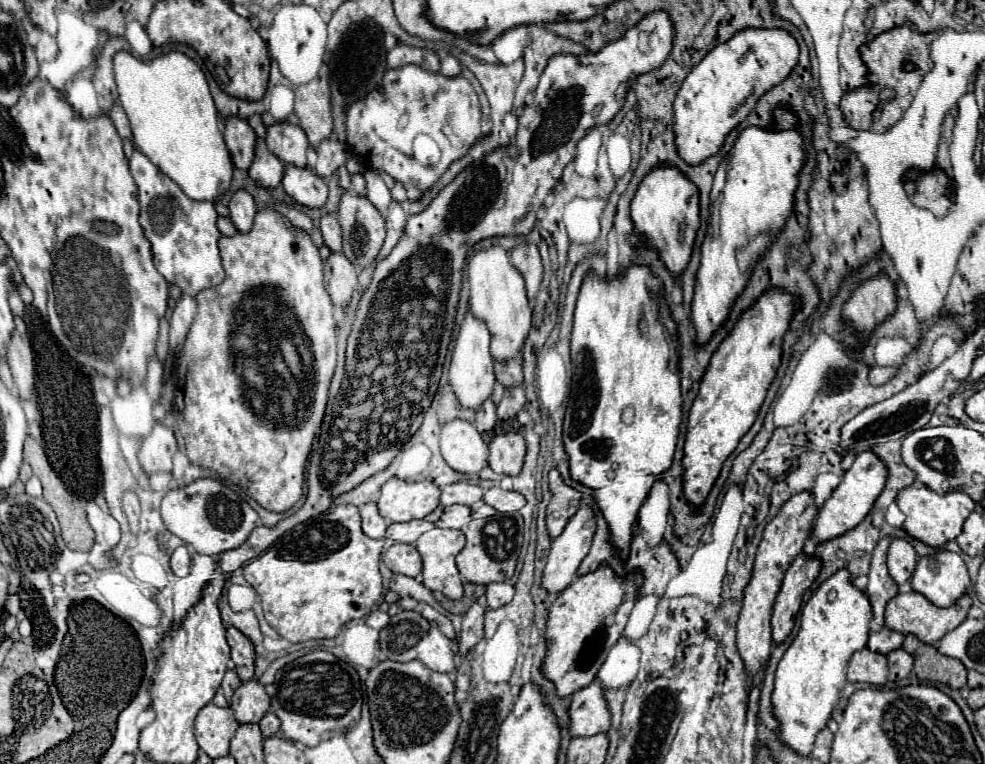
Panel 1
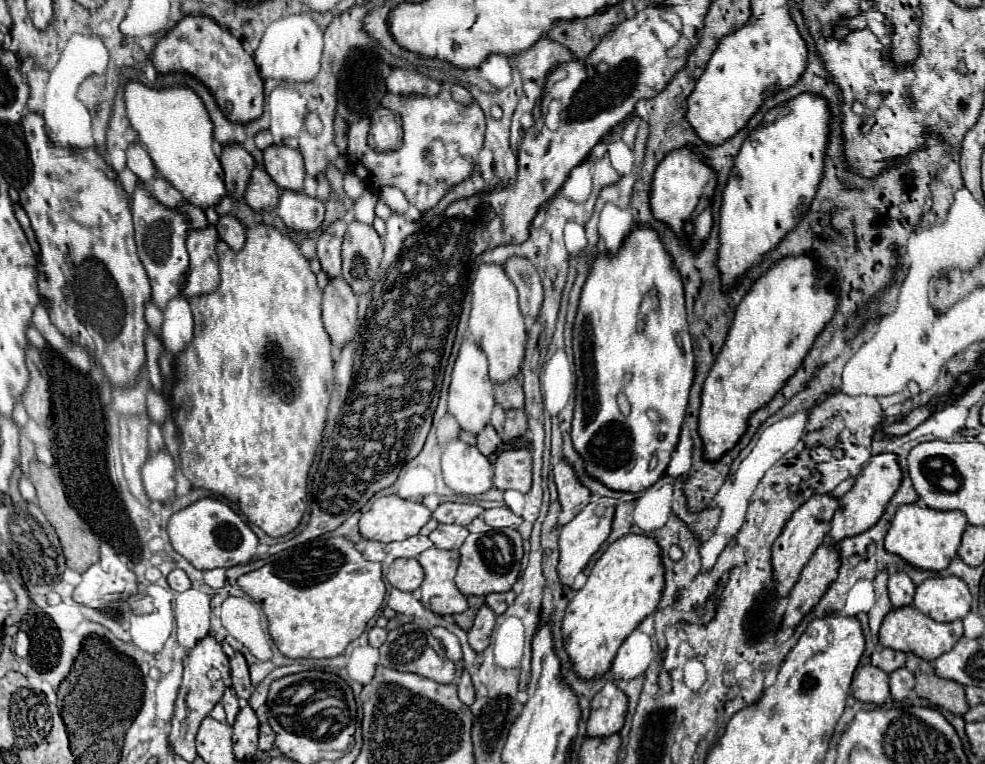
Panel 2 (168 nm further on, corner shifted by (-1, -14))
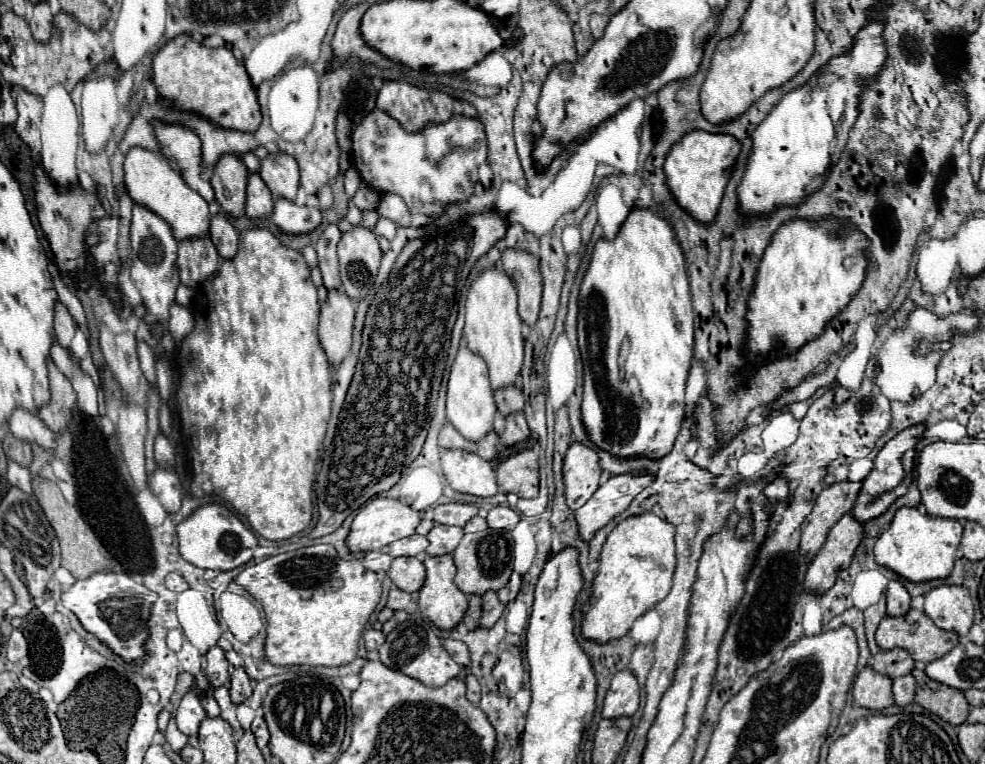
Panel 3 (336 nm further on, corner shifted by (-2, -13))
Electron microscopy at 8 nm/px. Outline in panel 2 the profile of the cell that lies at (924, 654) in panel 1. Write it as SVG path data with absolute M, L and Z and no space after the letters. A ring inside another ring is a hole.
M908 654L906 668L916 676L914 690L920 698L926 698L932 704L946 708L958 716L962 716L968 710L964 686L954 680L946 680L946 678L936 676L934 666L930 662L926 662L914 654Z

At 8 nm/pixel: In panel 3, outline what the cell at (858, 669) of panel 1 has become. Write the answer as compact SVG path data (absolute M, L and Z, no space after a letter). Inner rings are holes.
M865 667L853 683L853 699L859 707L867 707L871 711L883 711L885 707L891 707L891 679L871 667Z

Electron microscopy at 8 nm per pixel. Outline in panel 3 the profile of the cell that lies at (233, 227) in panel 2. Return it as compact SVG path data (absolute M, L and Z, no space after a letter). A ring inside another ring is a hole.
M223 213L215 215L211 219L211 229L209 229L209 237L215 243L215 249L219 253L219 257L223 259L231 259L237 253L239 247L239 233L235 231L235 227L227 221L227 217Z

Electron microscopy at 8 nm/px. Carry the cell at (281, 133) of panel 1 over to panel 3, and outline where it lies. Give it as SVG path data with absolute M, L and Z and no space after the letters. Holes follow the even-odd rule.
M273 153L261 161L261 179L275 197L295 199L299 189L297 161L287 153Z

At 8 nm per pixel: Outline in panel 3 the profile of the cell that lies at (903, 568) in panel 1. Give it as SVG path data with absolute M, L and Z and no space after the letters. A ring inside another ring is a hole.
M889 581L887 587L887 615L897 617L905 615L911 607L911 597L907 589L901 585L901 581Z

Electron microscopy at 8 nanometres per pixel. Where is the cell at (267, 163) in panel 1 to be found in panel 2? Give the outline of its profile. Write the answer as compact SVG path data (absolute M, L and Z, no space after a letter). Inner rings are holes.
M256 166L244 194L246 204L254 210L274 210L278 204L278 196L278 186L274 184L274 180L270 180L270 176L266 176L264 166Z

